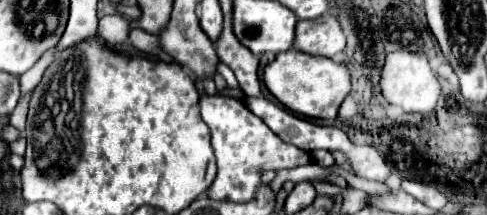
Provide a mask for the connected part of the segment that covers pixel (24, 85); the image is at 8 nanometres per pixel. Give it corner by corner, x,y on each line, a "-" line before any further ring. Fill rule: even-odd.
56,47
46,51
39,61
28,70
26,73
20,76
20,90
21,95
25,95
32,91
38,83
41,81
45,70
56,59

